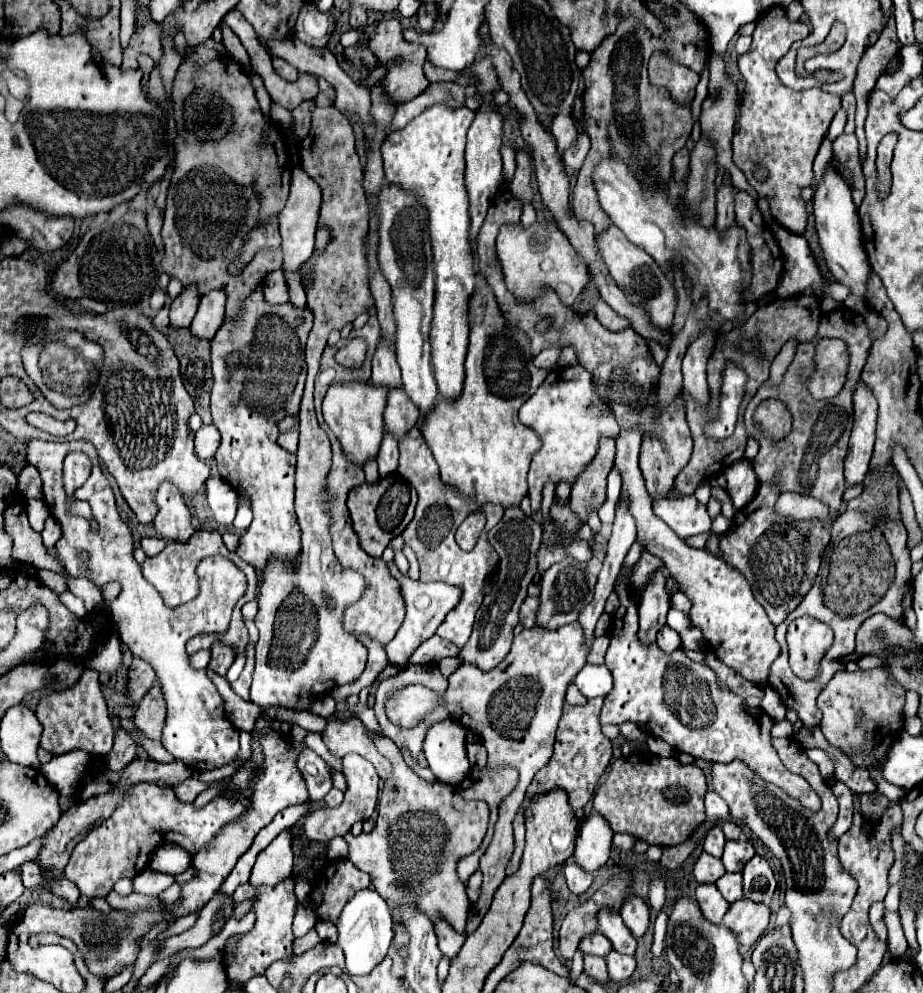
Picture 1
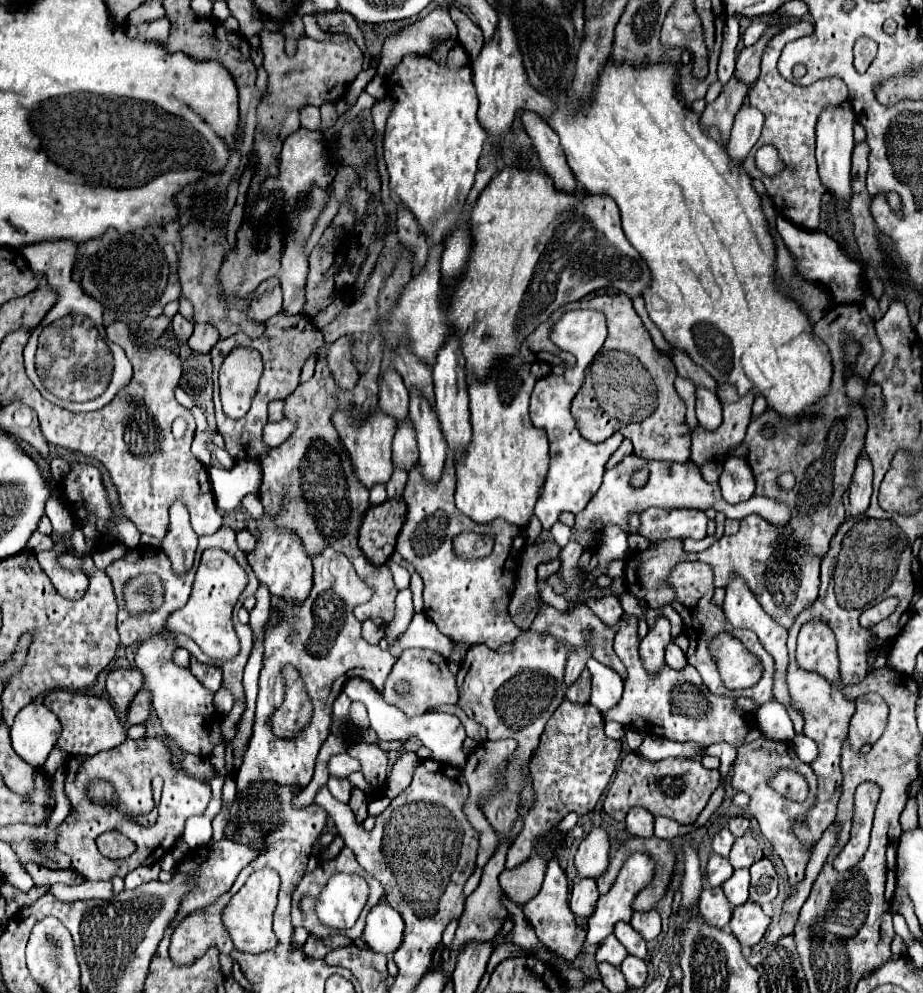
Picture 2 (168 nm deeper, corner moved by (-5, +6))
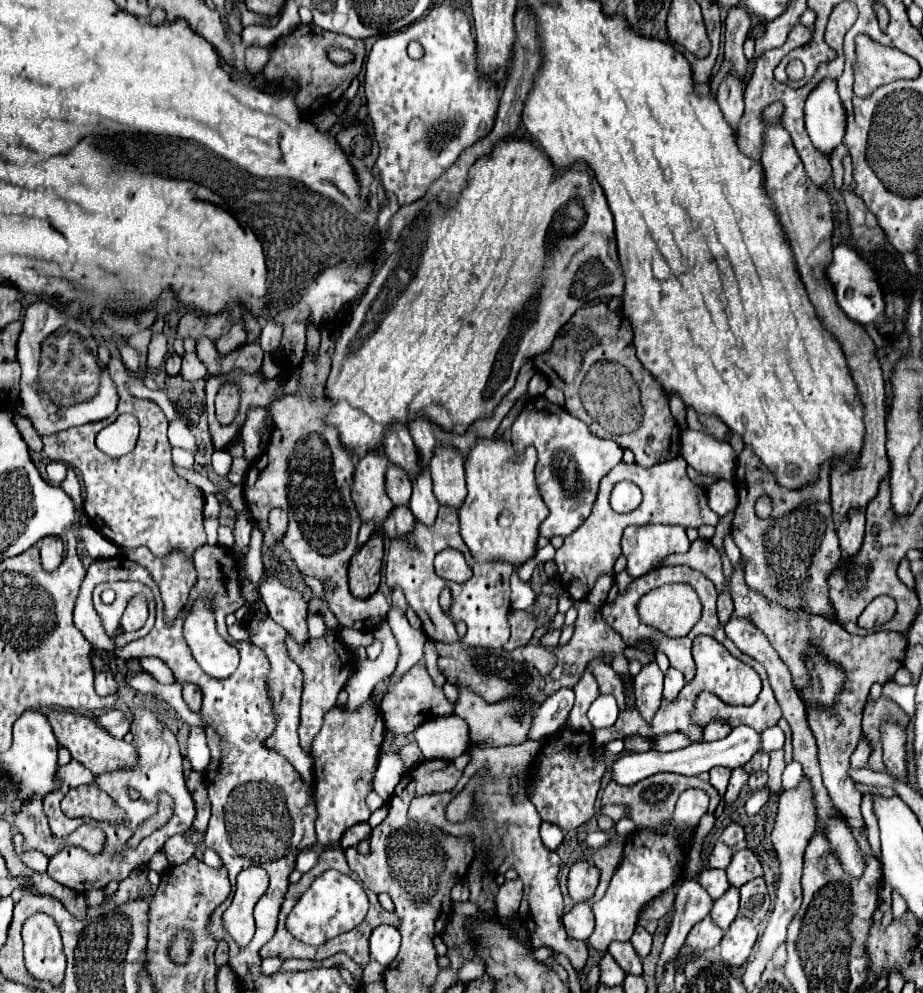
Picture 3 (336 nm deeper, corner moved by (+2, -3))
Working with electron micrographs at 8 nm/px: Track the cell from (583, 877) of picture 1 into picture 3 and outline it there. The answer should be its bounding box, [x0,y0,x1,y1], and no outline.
[564,902,594,940]

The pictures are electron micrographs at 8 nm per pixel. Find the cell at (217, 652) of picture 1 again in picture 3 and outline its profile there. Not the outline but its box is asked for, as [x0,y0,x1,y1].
[182,684,202,712]

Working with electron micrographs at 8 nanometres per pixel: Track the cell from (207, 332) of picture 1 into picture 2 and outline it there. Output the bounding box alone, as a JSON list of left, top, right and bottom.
[189,325,219,353]

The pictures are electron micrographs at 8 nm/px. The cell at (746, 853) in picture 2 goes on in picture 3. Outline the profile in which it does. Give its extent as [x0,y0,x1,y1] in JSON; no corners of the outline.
[726,848,764,888]

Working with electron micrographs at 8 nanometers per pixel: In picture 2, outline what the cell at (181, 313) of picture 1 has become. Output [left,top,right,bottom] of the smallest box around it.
[171,313,193,341]

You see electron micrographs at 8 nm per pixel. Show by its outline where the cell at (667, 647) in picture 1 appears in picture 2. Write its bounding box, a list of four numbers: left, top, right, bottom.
[665,641,687,669]

